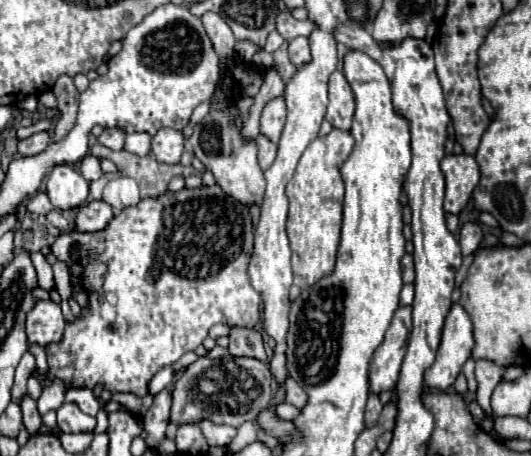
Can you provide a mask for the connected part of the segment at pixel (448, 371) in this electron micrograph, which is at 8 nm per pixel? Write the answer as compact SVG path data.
M456 303L444 321L436 359L424 373L424 385L428 389L448 389L456 381L464 361L470 357L472 347L472 321L462 305Z

